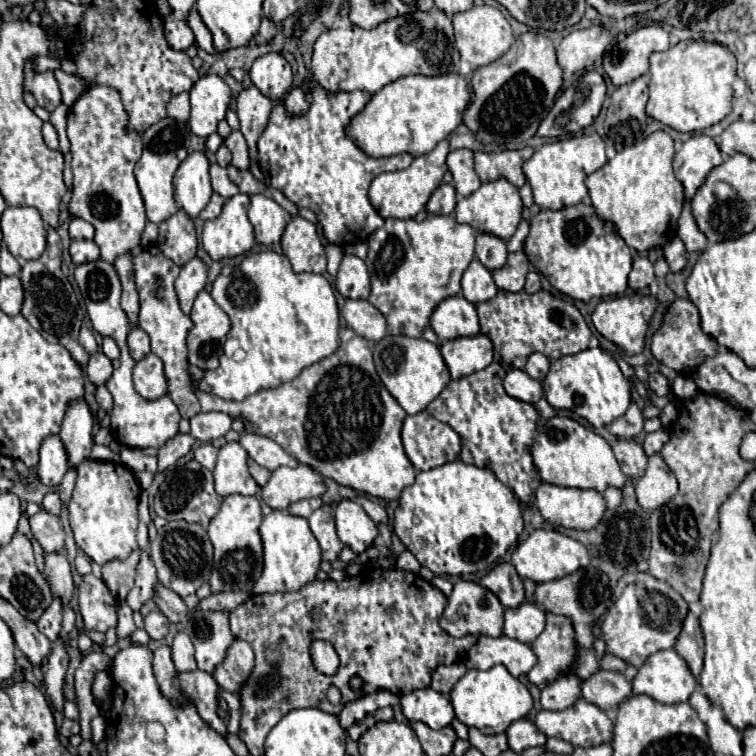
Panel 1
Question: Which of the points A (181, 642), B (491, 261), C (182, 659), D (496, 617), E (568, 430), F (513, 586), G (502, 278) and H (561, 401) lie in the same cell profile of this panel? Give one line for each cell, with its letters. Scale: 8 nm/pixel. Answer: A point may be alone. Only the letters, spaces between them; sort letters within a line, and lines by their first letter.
A C
B
D
E
F
G
H

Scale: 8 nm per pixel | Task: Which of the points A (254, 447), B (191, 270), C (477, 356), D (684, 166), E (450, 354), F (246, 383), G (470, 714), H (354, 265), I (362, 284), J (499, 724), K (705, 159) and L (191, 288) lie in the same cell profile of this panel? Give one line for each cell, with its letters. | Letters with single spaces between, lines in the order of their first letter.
A
B L
C E
D K
F
G J
H I

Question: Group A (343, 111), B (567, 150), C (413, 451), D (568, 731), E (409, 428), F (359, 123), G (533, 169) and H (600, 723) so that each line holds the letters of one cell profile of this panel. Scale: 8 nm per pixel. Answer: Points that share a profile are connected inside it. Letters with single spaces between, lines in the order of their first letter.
A
B G
C E
D H
F

